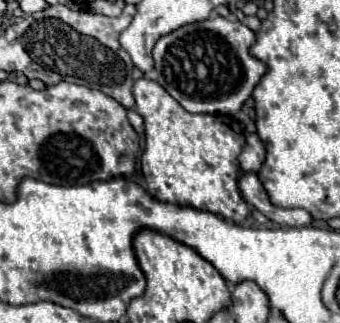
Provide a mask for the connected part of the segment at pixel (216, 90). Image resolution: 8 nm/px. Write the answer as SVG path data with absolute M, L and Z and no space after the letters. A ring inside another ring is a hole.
M222 16L182 26L162 36L154 46L158 84L188 112L234 116L266 74L266 64L250 56L254 40L256 36L246 24L230 22Z

